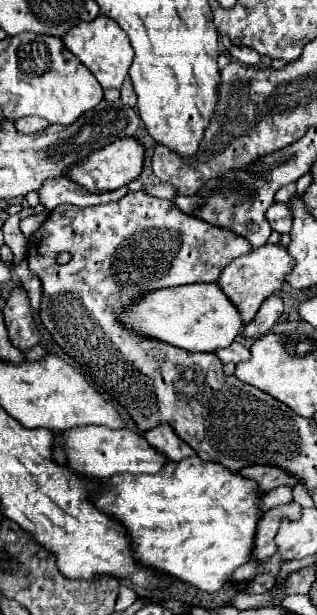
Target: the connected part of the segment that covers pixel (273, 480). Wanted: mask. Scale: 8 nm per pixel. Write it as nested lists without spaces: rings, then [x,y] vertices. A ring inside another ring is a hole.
[[[250,465],[250,467],[242,469],[240,475],[256,481],[260,493],[268,493],[270,489],[280,487],[280,485],[290,485],[290,487],[296,485],[294,477],[282,473],[282,469],[272,469],[270,465]]]

